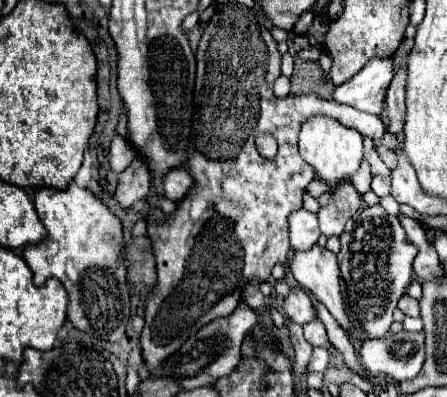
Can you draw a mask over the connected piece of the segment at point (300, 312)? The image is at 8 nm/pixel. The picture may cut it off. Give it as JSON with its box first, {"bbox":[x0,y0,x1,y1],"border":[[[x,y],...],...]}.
{"bbox":[283,286,317,326],"border":[[[301,286],[291,288],[291,292],[285,296],[285,300],[283,300],[283,312],[285,312],[285,316],[291,322],[301,324],[301,326],[317,318],[313,302],[309,300],[309,294]]]}

